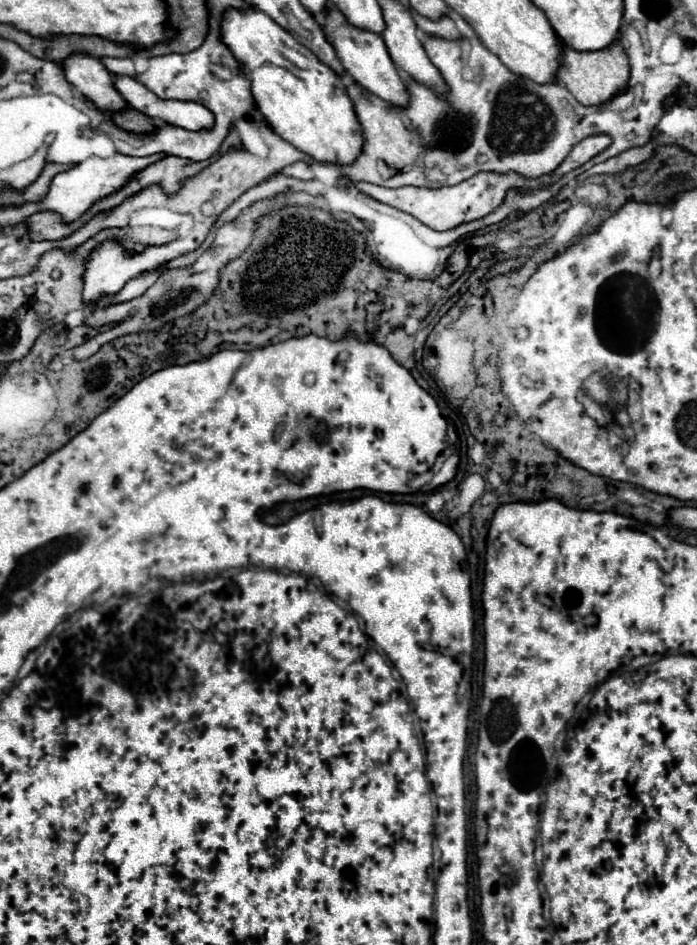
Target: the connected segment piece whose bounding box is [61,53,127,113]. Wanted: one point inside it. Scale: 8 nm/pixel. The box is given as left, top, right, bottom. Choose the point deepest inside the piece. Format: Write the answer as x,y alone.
87,74

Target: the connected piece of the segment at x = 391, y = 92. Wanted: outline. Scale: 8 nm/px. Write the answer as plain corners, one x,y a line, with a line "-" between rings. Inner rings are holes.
327,5
325,9
325,21
323,21
323,33
327,37
327,41
333,45
339,61
343,63
343,67
351,73
351,77
365,87
367,91
371,91
373,95
393,103
393,105
405,105
405,101
409,101
409,93
405,93
405,83
399,77
387,49
383,43
383,37
367,31
367,29
359,29
353,27
345,15
335,7
335,5

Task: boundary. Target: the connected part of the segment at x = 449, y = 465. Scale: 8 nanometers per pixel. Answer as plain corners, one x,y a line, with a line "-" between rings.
457,441
456,452
454,453
454,455
451,455
451,457
448,457
445,460
441,468
441,472
437,473
437,475
433,477
433,481
431,481
431,489
439,487
439,485
444,485
449,481
451,481
453,477
455,477
455,471
457,471
457,463
459,463
459,451
460,451
460,444
459,441

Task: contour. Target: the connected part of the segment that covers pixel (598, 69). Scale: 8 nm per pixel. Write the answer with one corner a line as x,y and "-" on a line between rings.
561,39
559,43
563,51
561,51
561,65
557,69
557,81
561,81
561,85
565,85
577,101
581,101
583,105
599,105
601,101
607,101
609,97
625,89
629,79
629,61
621,45
621,39
615,39
611,45
599,51
575,51
567,47

